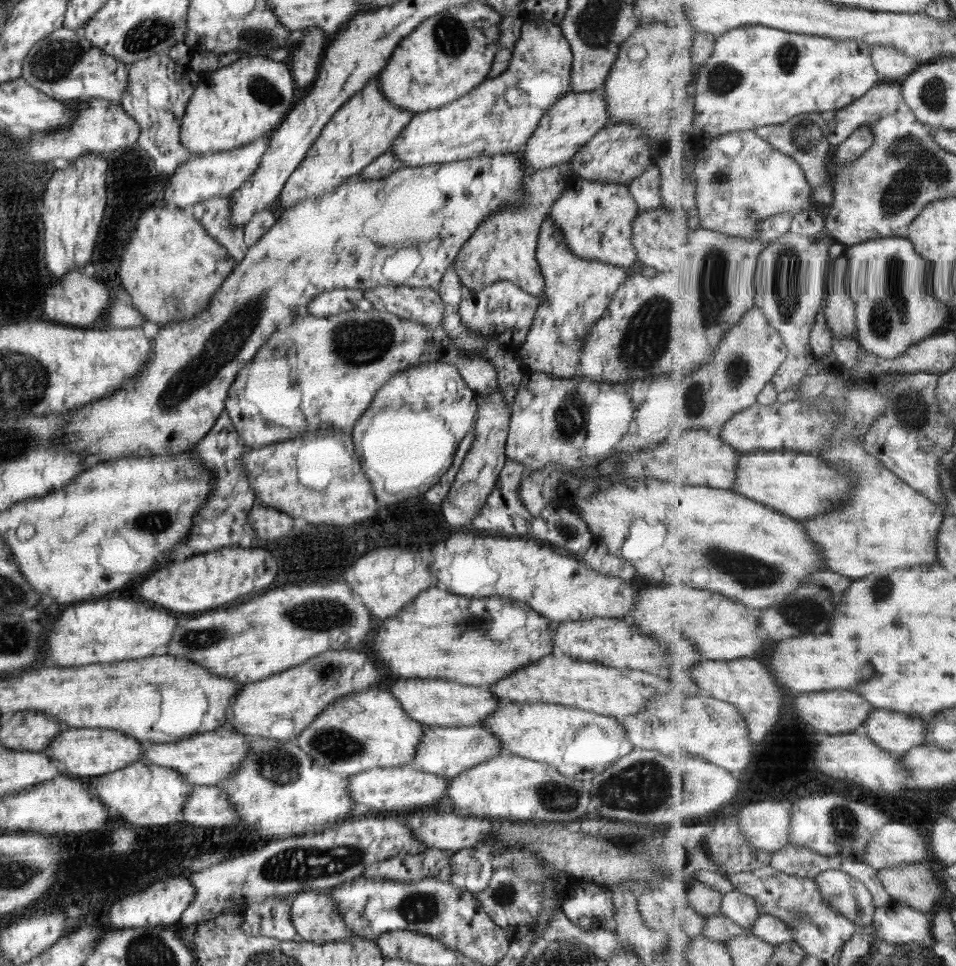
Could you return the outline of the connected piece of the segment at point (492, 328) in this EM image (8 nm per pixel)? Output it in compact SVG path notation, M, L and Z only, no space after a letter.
M501 280L481 290L466 289L455 311L461 318L461 325L467 327L469 331L473 331L481 337L487 336L489 332L497 334L501 338L508 338L517 348L523 343L523 339L529 331L533 313L537 311L537 305L540 304L541 298L541 295L531 296L509 281Z

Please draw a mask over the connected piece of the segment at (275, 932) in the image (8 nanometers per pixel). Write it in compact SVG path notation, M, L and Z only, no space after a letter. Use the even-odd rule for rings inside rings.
M273 896L261 902L247 903L242 916L242 930L251 937L269 936L279 941L293 941L296 930L289 918L290 905L289 898Z

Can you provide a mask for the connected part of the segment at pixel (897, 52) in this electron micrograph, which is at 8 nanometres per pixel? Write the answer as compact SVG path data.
M875 44L872 46L873 62L880 72L883 81L903 81L915 72L920 63L896 46Z

